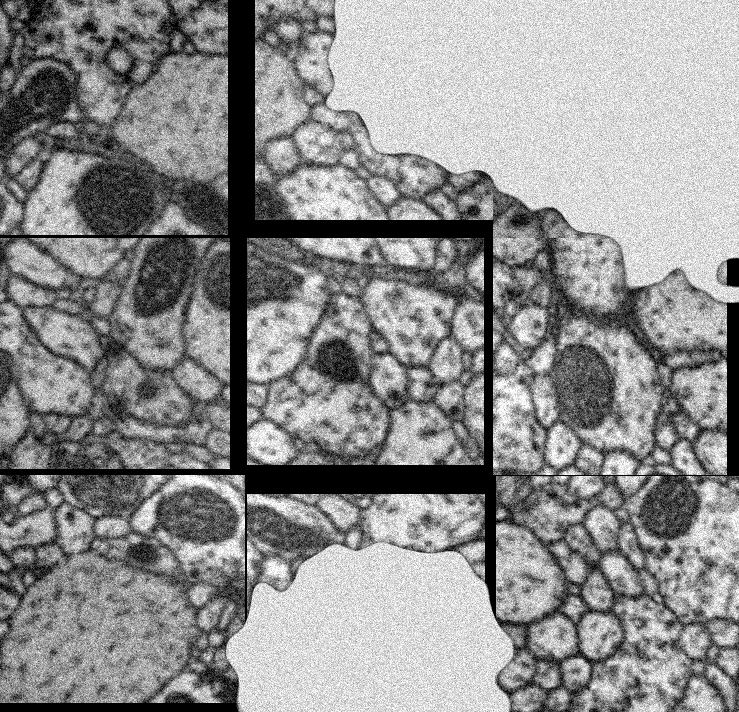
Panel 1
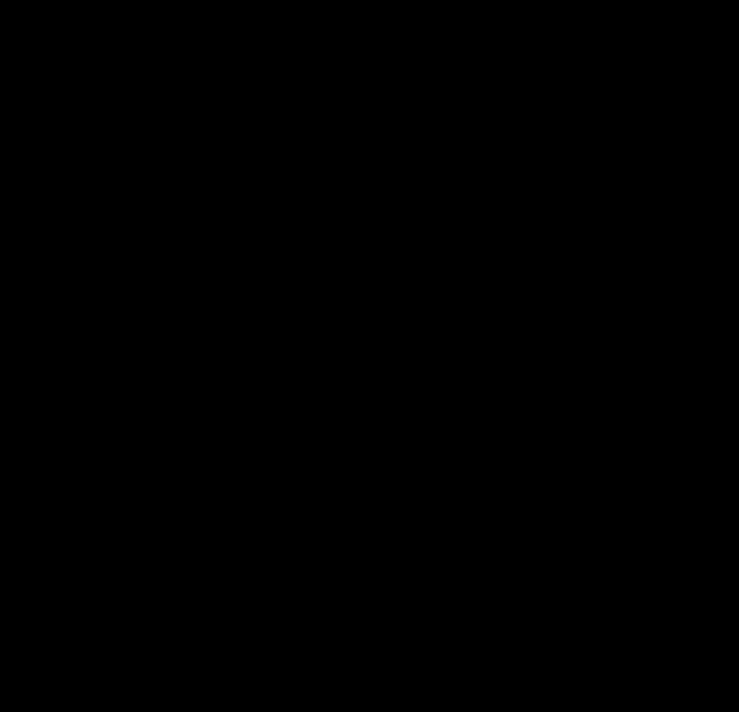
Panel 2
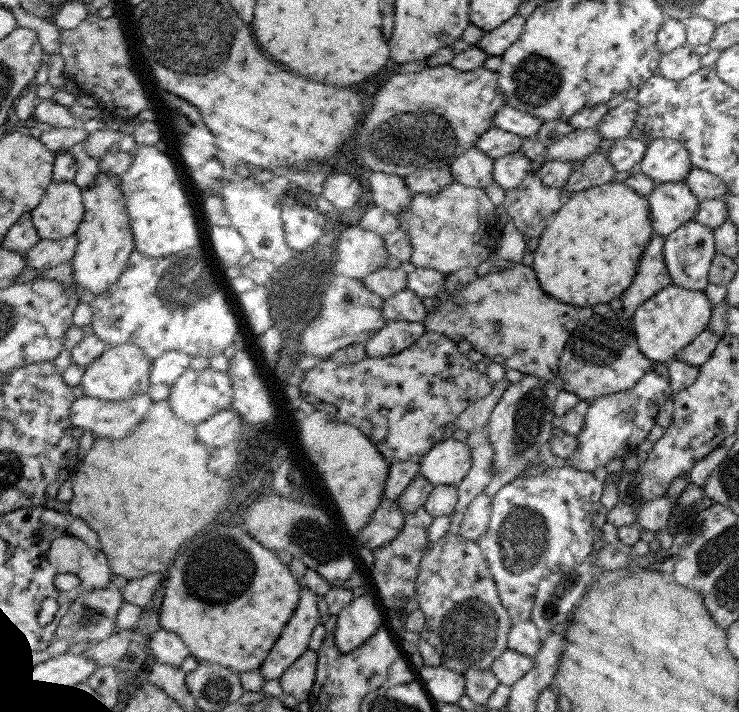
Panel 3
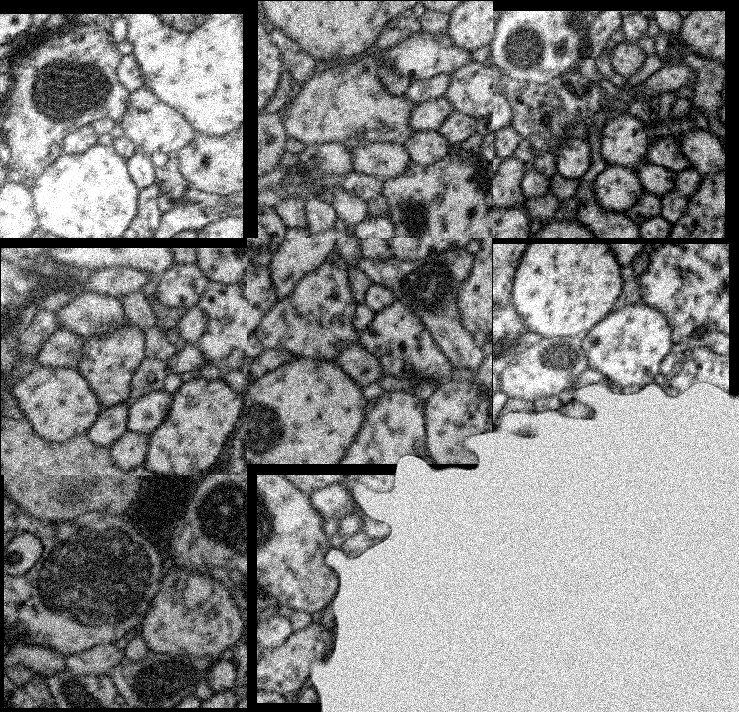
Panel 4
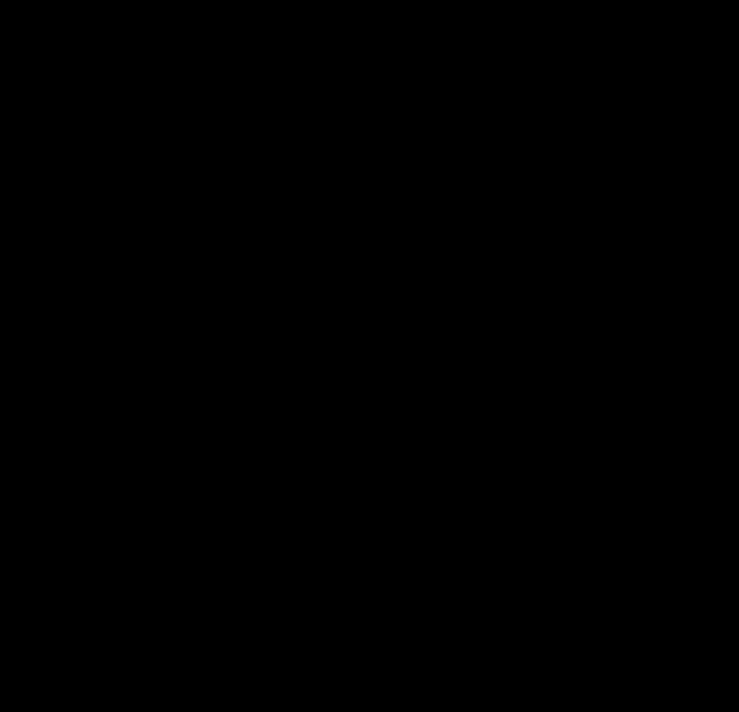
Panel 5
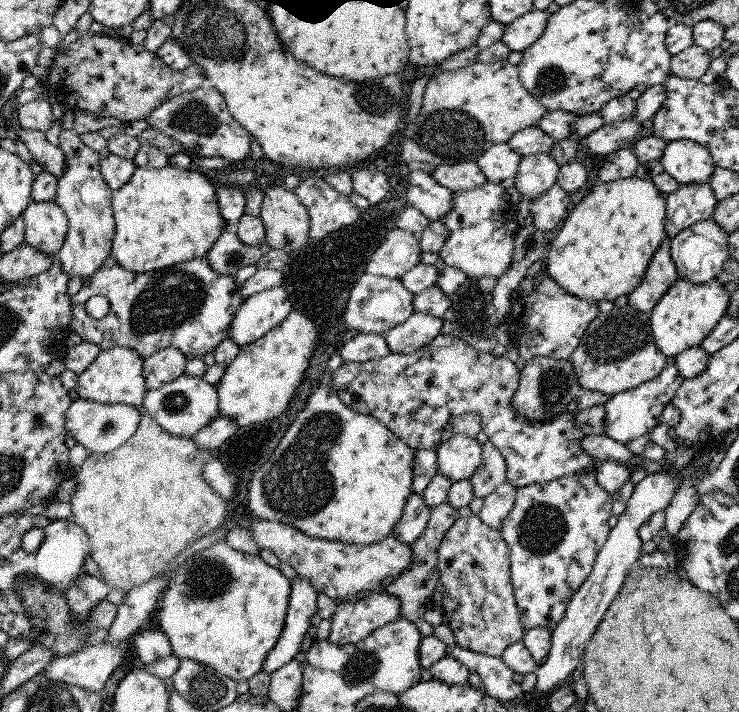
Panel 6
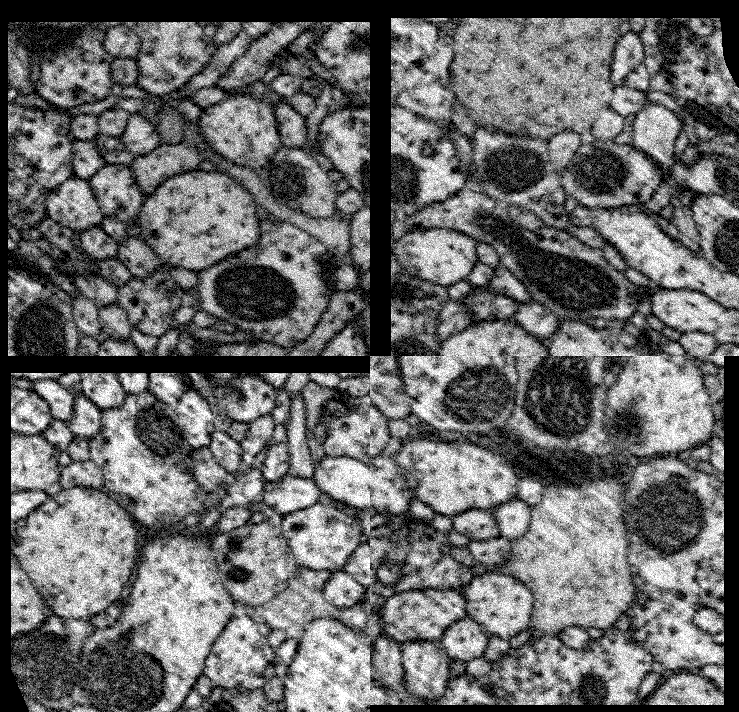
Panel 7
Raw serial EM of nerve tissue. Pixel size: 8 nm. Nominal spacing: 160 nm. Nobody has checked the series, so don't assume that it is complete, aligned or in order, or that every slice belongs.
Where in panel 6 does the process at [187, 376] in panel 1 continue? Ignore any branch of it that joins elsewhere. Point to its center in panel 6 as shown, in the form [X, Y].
[414, 518]

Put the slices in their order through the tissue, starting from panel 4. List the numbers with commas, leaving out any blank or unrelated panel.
4, 7, 1, 3, 6

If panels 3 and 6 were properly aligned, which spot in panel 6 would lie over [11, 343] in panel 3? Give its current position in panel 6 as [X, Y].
[1, 347]

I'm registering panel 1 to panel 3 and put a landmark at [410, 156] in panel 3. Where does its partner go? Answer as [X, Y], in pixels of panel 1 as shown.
[568, 395]

